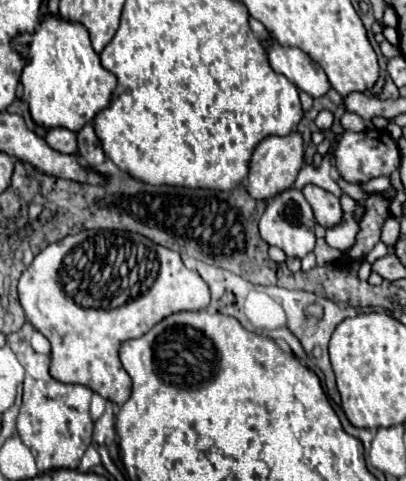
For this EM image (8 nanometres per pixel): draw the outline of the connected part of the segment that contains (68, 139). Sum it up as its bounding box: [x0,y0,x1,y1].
[46,129,78,155]

